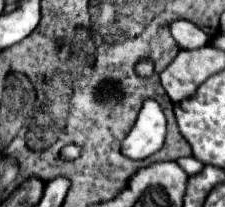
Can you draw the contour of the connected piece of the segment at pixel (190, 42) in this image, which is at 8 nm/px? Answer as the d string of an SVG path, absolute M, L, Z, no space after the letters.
M177 20L171 24L171 34L179 46L179 50L193 50L193 48L201 48L209 42L207 34L195 26L193 22L187 22L187 20Z

